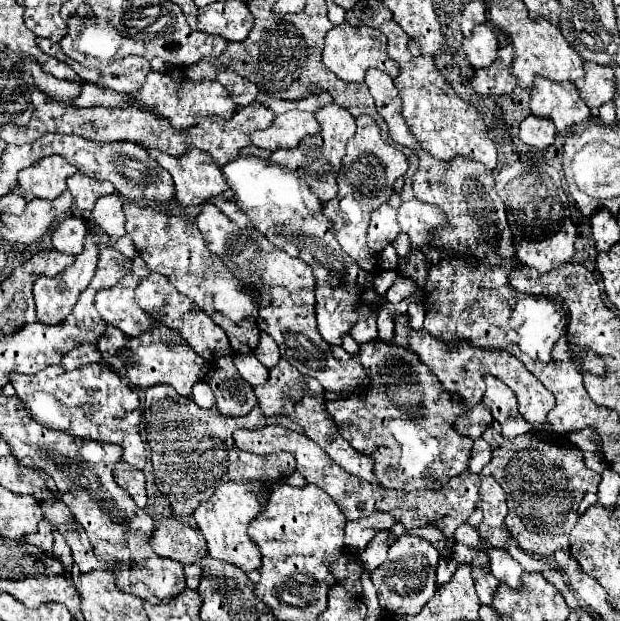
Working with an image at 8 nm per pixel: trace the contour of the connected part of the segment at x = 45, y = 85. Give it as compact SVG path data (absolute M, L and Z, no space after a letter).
M23 59L23 71L33 77L35 87L39 91L47 93L49 97L57 97L57 101L61 101L61 103L69 103L73 97L77 97L77 93L81 89L81 85L69 85L69 81L61 81L49 73L45 73L41 69L41 65L37 65L33 59Z

